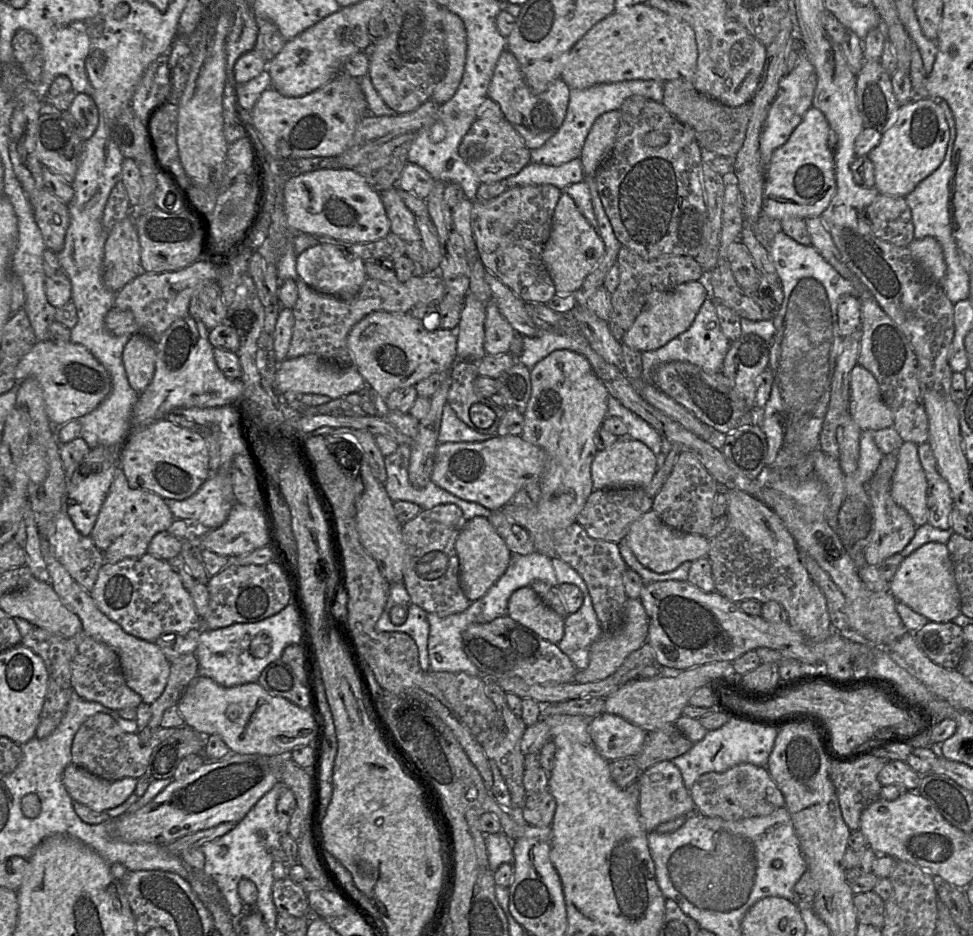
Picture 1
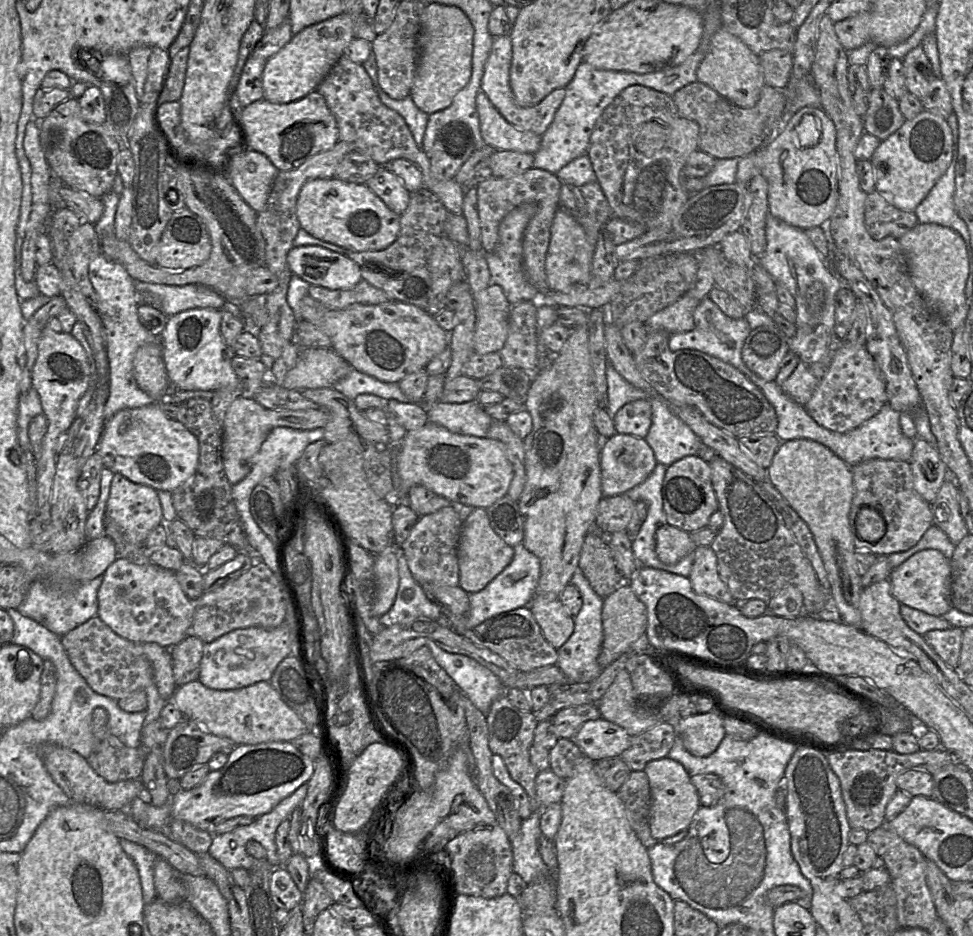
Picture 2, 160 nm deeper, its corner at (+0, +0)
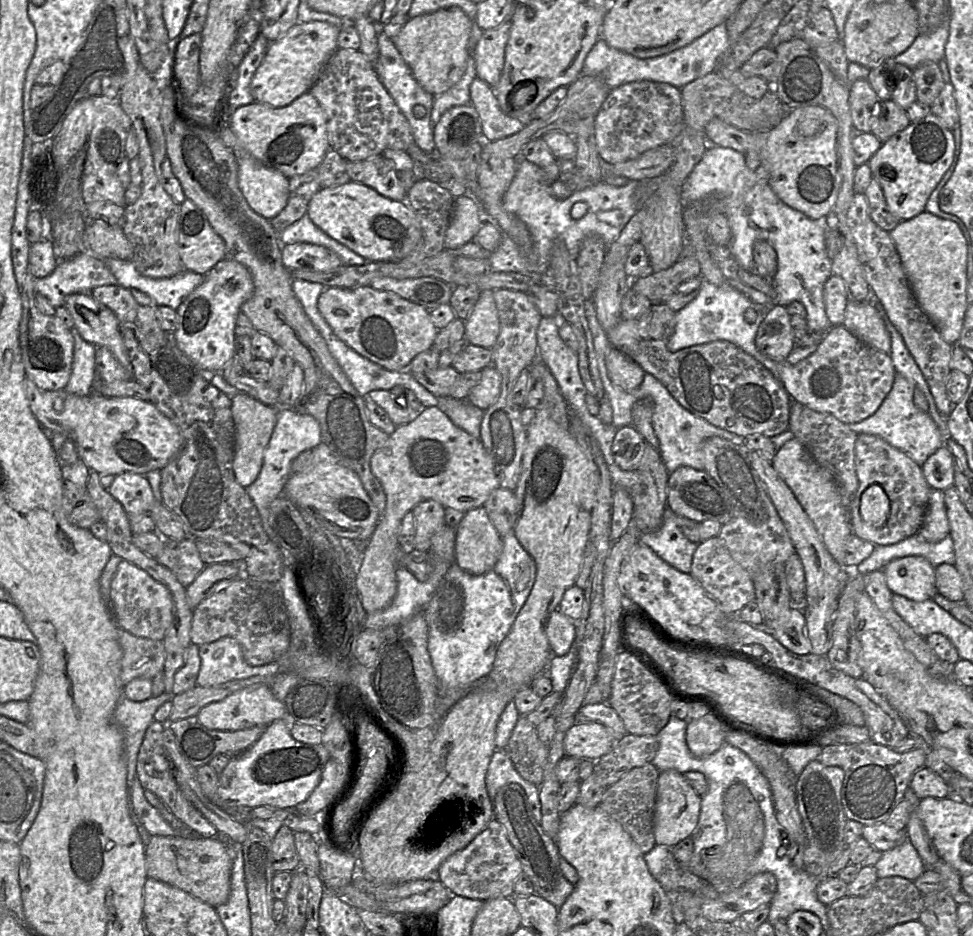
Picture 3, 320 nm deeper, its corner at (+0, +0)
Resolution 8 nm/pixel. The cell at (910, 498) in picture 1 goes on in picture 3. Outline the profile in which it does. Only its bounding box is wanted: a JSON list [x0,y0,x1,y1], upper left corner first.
[921,444,955,491]

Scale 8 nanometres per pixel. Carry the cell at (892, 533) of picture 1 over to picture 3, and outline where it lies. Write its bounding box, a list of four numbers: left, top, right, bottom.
[849,434,931,546]

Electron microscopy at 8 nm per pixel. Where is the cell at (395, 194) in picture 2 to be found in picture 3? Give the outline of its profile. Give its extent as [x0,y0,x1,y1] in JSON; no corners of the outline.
[346,154,407,201]

